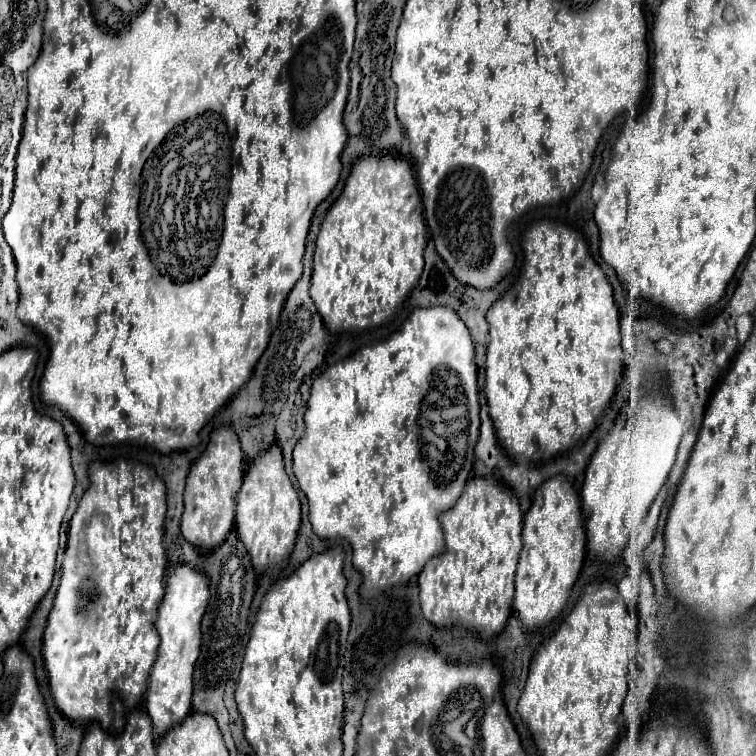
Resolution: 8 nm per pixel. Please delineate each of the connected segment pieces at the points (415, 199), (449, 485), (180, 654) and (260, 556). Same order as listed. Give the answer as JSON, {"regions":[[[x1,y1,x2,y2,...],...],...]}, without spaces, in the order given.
{"regions":[[[384,152,384,156,358,158,350,170,342,194,326,212,320,224,320,232,316,236,310,296,326,328,330,332,350,332,356,328,376,328,390,320,402,306,406,296,412,292,412,288,418,284,418,278,424,268,426,243,422,198,410,162,400,158,396,152]],[[420,306,416,308,386,340,366,346,356,354,348,356,346,360,336,362,334,366,326,368,318,380,312,384,308,410,306,410,306,434,294,448,294,474,298,478,300,488,304,490,308,504,310,504,310,522,314,532,320,538,346,538,354,550,354,568,362,574,362,584,358,590,364,600,376,596,378,588,390,588,396,584,406,584,412,576,416,576,424,564,444,552,444,536,438,522,438,514,452,508,460,498,466,478,472,470,474,462,474,444,478,440,480,428,480,404,478,404,478,386,476,386,476,364,474,364,474,344,470,340,466,324,452,312,452,308,444,306]],[[176,564,168,570,164,588,164,598,154,620,156,634,160,636,158,658,152,666,146,690,146,710,158,736,180,724,192,712,192,672,200,656,200,618,204,618,210,600,208,578,190,564]],[[274,442,272,448,268,448,268,452,264,452,264,456,260,456,260,460,256,460,256,464,252,464,252,468,248,468,244,474,236,500,236,530,258,572,264,568,282,566,294,548,298,526,300,500,284,470,282,446]]]}

